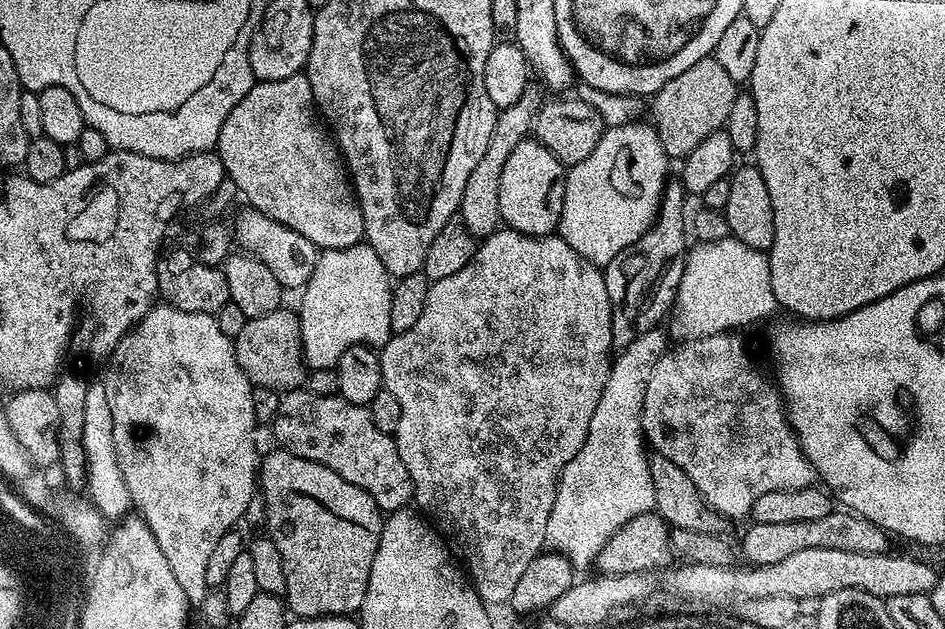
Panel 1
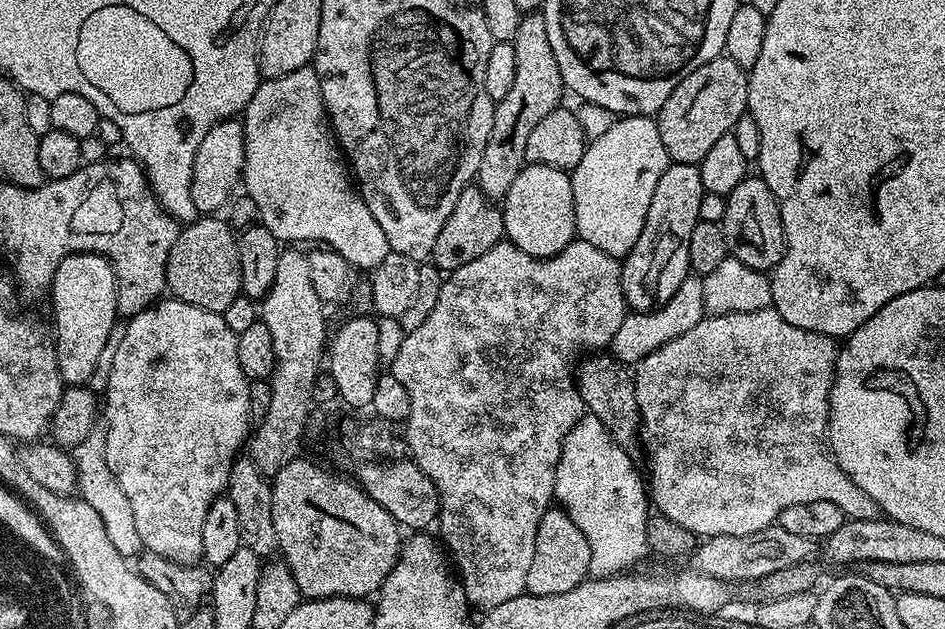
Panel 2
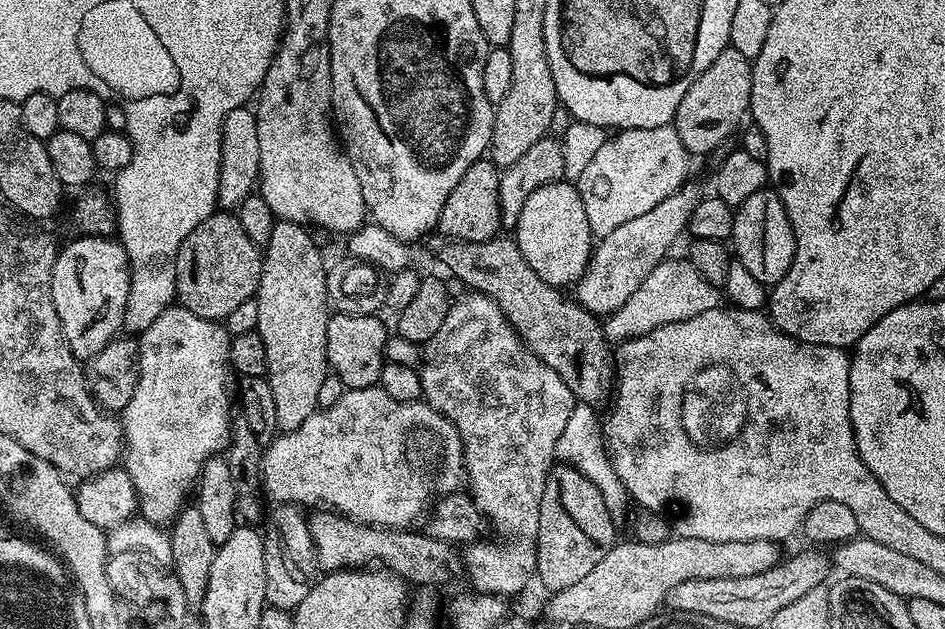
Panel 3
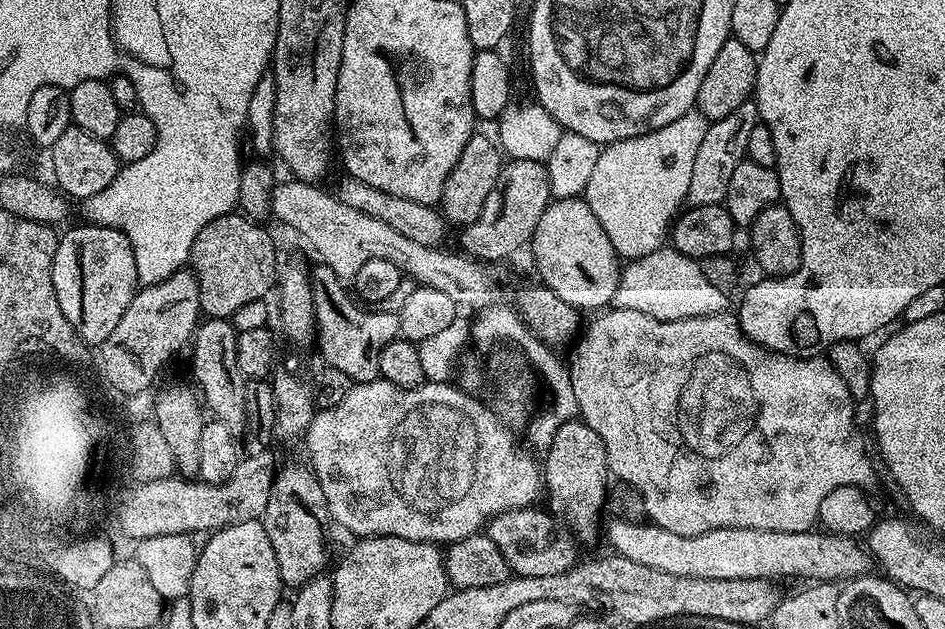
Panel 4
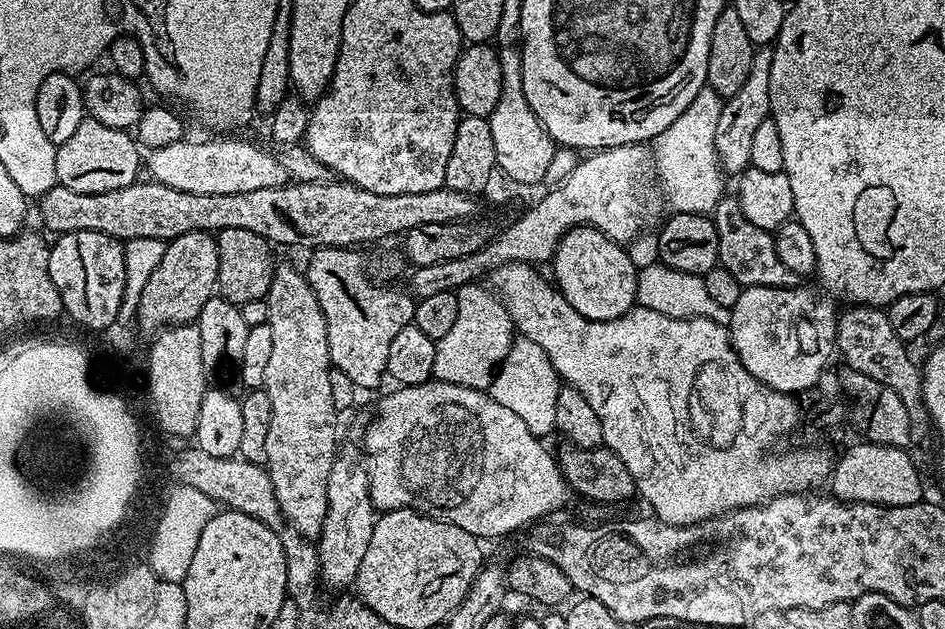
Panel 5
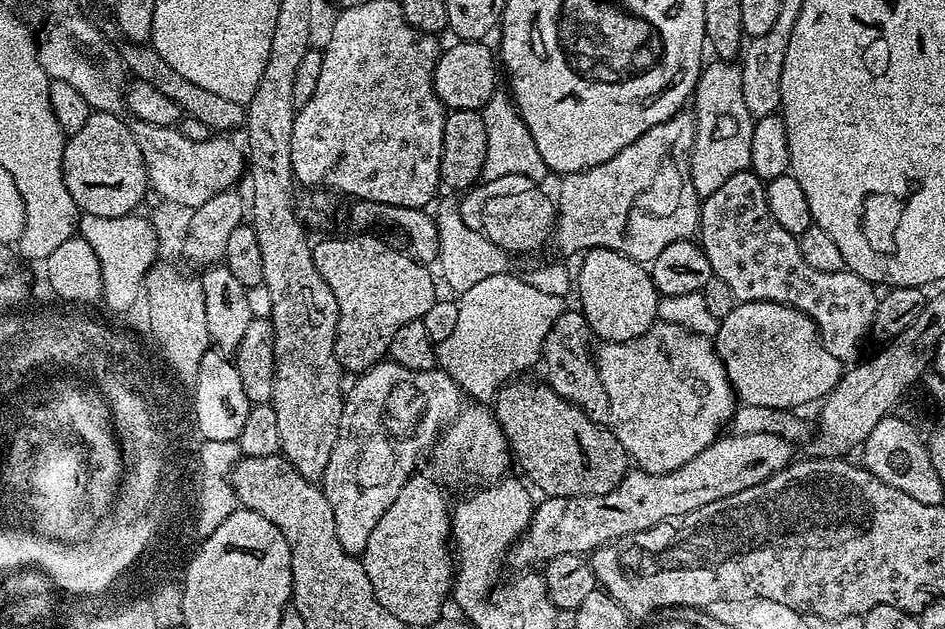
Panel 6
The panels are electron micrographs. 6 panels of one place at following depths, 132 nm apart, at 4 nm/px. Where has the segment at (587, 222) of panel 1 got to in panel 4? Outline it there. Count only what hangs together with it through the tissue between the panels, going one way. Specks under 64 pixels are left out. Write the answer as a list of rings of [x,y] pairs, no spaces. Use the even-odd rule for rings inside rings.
[[[693,110],[658,130],[601,147],[598,166],[594,166],[594,174],[586,186],[583,199],[588,201],[590,210],[594,210],[594,218],[602,222],[602,230],[606,230],[606,238],[610,238],[621,261],[637,260],[661,248],[663,240],[660,239],[663,236],[665,239],[670,228],[668,212],[679,213],[688,199],[694,157],[698,155],[698,146],[702,146],[702,138],[706,138],[709,123],[699,111]]]

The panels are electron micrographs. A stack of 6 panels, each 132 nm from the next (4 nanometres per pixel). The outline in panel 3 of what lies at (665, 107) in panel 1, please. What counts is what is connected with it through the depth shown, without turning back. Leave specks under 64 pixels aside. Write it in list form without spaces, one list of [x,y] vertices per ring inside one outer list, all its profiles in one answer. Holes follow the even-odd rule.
[[[730,46],[724,48],[712,65],[694,81],[690,90],[686,90],[682,102],[678,102],[674,127],[693,157],[707,157],[728,140],[726,138],[732,131],[735,133],[745,123],[752,106],[751,89],[752,61]]]

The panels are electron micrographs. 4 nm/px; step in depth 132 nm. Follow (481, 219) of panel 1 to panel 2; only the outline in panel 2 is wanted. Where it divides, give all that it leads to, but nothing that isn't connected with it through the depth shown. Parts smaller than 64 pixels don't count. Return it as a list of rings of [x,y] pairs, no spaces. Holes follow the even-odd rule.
[[[537,10],[521,15],[518,34],[510,42],[514,46],[514,59],[518,74],[514,74],[514,83],[506,94],[506,98],[495,101],[490,138],[486,142],[486,150],[482,150],[482,162],[478,166],[475,178],[475,183],[493,202],[503,201],[514,178],[518,178],[518,174],[524,169],[526,138],[530,138],[534,126],[538,126],[540,119],[546,118],[546,114],[550,114],[550,110],[561,107],[563,100],[560,99],[566,96],[562,70],[558,70],[558,62],[554,59],[554,49],[551,48],[550,37],[546,34],[543,11]]]

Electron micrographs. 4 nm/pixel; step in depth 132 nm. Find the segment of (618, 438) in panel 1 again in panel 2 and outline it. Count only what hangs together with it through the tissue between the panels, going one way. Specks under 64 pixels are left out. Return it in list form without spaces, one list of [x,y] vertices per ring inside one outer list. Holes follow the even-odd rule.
[[[689,274],[675,291],[674,296],[660,307],[652,311],[629,311],[625,315],[622,326],[618,326],[618,334],[614,334],[610,345],[611,355],[615,356],[625,366],[635,366],[642,358],[646,358],[658,346],[666,346],[674,338],[686,334],[706,315],[704,307],[704,281],[699,275]],[[590,414],[581,416],[579,422],[570,430],[570,434],[564,439],[564,446],[558,470],[556,471],[556,490],[555,499],[559,507],[568,513],[582,534],[586,534],[586,542],[590,542],[590,566],[589,573],[593,577],[603,578],[614,576],[625,571],[627,564],[632,564],[635,560],[640,560],[643,556],[649,555],[648,543],[646,542],[646,526],[650,515],[650,492],[646,487],[645,477],[638,469],[637,461],[631,460],[610,438],[606,426],[598,422]]]

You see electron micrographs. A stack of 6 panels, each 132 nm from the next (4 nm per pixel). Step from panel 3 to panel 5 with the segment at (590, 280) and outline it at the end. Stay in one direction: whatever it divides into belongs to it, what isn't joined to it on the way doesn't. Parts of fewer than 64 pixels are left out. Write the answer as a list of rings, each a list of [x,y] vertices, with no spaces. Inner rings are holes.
[[[768,46],[756,48],[750,74],[738,94],[724,100],[722,115],[718,117],[718,130],[714,134],[714,146],[718,150],[721,169],[725,173],[739,174],[750,165],[750,145],[757,127],[770,116],[770,62],[772,50]]]

